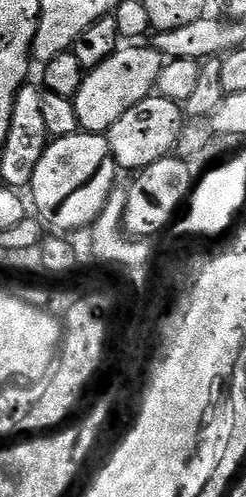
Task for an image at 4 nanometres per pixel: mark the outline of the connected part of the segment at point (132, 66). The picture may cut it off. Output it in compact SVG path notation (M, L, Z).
M137 45L118 46L117 52L103 65L92 68L82 78L81 88L72 96L75 113L79 117L81 131L85 133L105 133L127 109L139 105L157 86L157 78L163 66L163 56L156 47L133 47Z

